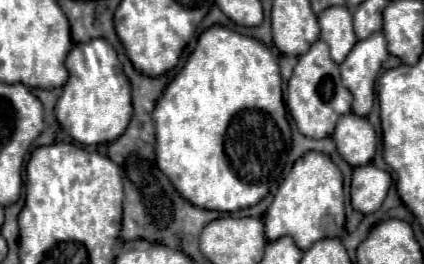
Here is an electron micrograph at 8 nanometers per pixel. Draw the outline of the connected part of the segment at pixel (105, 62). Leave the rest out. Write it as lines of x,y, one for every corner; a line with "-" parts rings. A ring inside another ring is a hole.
102,38
90,40
88,44
74,44
66,58
66,68
70,78
62,88
64,92
54,110
60,126
80,144
114,142
122,136
132,118
130,82
122,72
114,48

